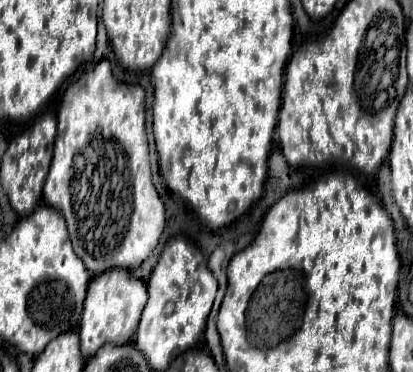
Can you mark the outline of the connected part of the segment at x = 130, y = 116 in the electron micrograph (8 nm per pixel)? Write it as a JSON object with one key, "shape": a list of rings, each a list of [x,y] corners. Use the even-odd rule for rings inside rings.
{"shape":[[[101,59],[91,71],[85,71],[77,83],[69,85],[57,113],[57,139],[51,167],[43,187],[43,199],[65,215],[75,253],[87,269],[97,275],[113,267],[135,269],[155,249],[165,227],[165,207],[153,185],[149,167],[149,143],[145,133],[145,91],[141,85],[121,83],[111,73],[111,63]]]}

